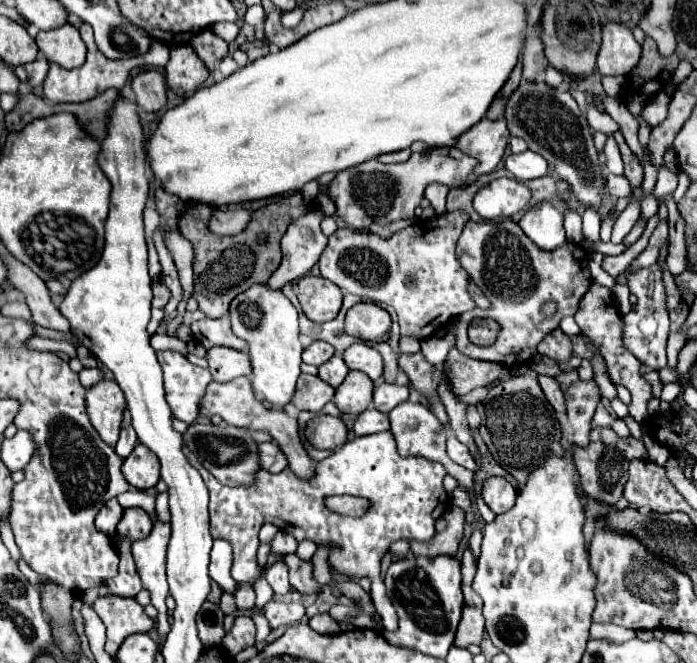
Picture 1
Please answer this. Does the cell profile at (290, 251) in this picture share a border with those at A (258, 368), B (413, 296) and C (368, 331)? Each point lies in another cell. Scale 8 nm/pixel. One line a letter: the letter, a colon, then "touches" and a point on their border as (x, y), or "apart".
A: touches (271, 287)
B: touches (323, 250)
C: apart

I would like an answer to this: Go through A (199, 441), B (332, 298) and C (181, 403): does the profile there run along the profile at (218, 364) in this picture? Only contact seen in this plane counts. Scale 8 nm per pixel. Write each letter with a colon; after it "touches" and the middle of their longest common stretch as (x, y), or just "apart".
A: apart
B: apart
C: touches (210, 373)

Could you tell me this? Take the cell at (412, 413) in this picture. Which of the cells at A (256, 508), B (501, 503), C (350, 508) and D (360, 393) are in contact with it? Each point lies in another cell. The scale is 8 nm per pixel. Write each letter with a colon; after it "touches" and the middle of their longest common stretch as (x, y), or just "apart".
A: touches (415, 456)
B: touches (487, 504)
C: apart
D: apart

